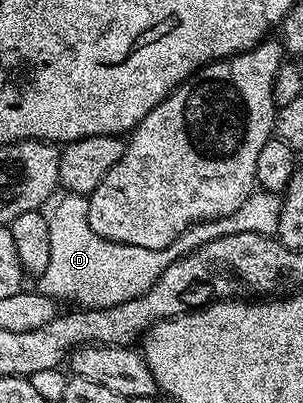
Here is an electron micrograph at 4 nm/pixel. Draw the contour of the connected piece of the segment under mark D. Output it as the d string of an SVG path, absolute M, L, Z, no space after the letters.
M257 189L245 201L242 209L238 209L233 215L196 223L189 227L186 233L182 233L172 246L165 251L159 251L142 249L142 245L122 245L98 237L98 233L94 233L94 229L90 227L87 198L71 193L61 194L55 200L56 208L48 215L50 265L46 265L46 273L38 277L38 290L41 295L57 301L65 299L66 302L72 303L68 305L79 305L84 309L113 307L125 303L146 293L150 285L158 281L160 274L181 255L188 255L218 237L234 233L275 236L280 220L281 202L281 196L277 192Z

